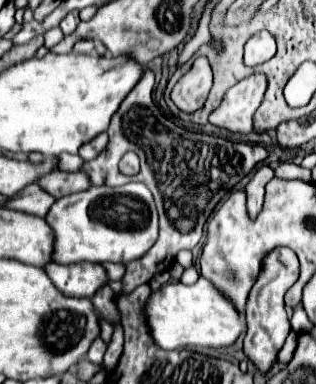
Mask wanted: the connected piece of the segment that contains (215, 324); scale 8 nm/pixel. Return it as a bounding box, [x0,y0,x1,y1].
[144,277,246,351]

